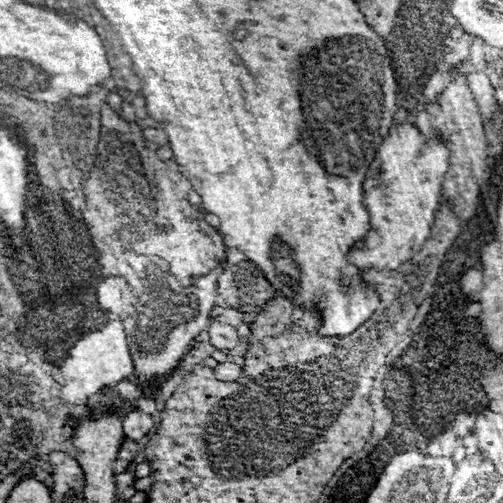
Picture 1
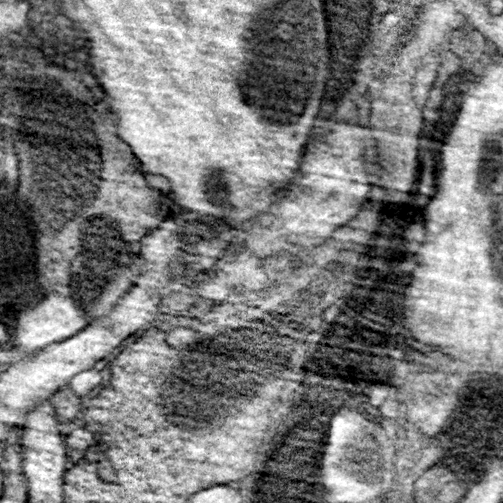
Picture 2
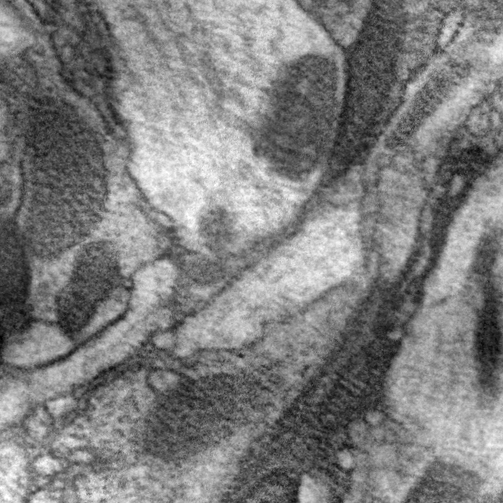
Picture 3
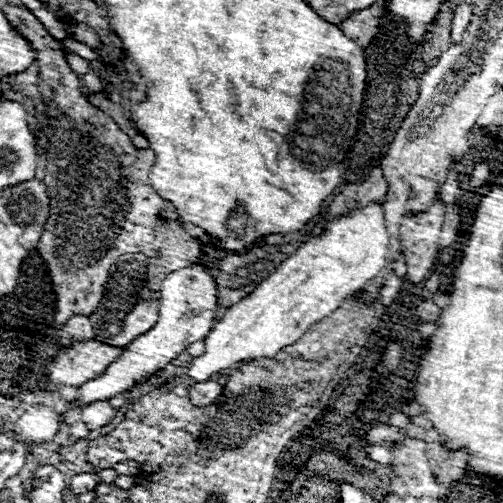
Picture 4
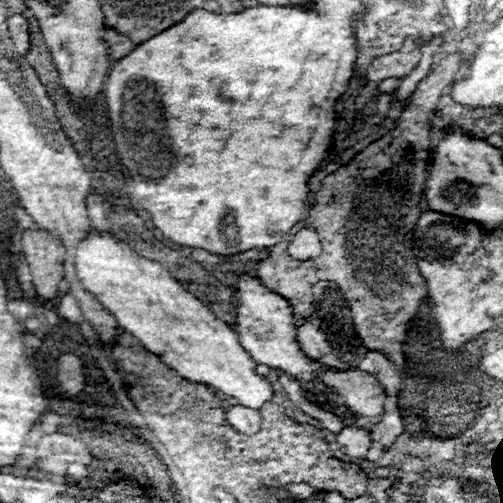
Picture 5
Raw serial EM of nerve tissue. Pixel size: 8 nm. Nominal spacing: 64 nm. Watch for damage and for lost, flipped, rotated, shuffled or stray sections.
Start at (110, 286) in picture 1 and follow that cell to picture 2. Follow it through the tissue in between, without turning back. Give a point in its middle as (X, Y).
(55, 279)

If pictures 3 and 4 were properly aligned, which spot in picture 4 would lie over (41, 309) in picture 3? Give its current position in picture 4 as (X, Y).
(73, 326)

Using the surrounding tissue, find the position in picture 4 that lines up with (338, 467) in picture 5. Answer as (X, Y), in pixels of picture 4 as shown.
(112, 438)

